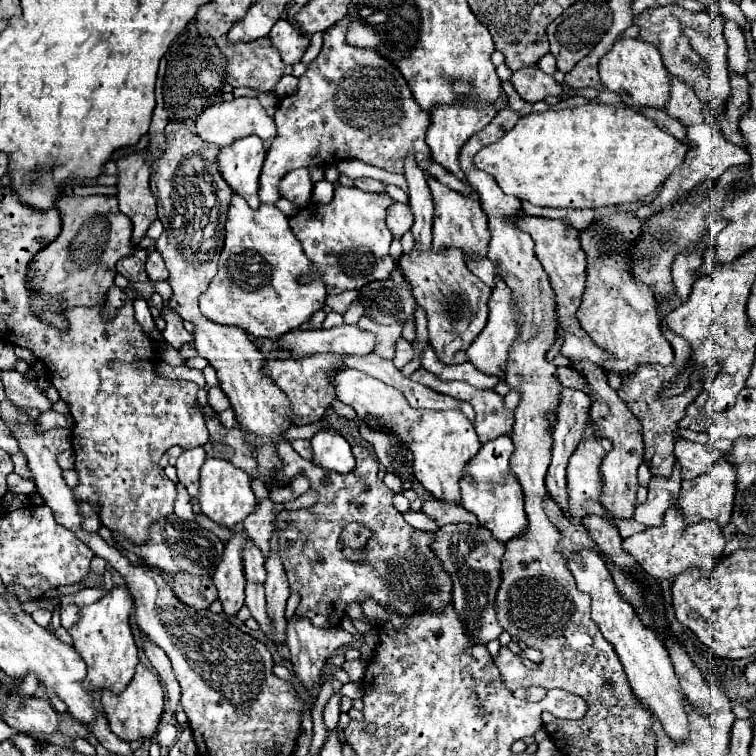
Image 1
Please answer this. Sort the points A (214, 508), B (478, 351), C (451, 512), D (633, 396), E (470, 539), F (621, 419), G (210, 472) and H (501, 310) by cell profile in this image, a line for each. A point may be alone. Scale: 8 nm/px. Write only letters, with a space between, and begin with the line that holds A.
A G
B H
C
D
E
F

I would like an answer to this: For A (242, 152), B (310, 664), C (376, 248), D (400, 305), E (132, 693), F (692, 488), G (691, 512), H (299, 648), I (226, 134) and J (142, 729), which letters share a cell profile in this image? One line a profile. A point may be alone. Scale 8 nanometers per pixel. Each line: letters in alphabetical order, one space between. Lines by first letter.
A
B H
C
D
E J
F G
I

